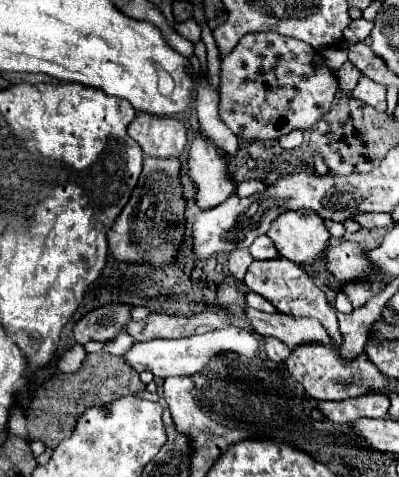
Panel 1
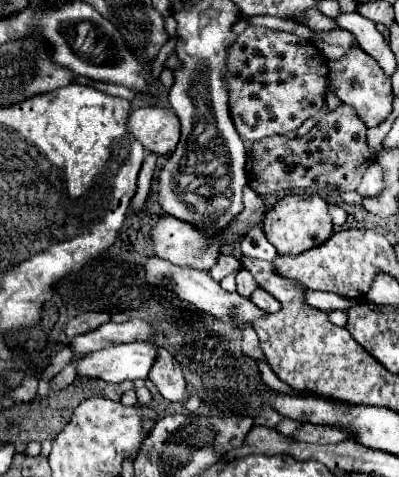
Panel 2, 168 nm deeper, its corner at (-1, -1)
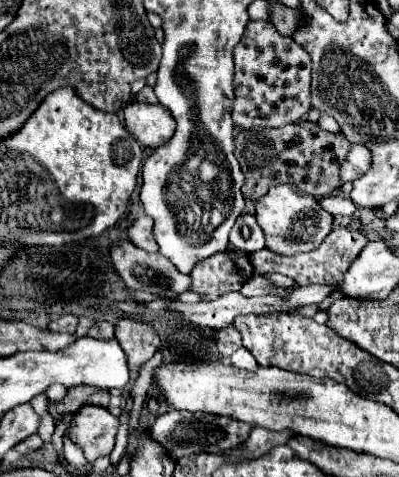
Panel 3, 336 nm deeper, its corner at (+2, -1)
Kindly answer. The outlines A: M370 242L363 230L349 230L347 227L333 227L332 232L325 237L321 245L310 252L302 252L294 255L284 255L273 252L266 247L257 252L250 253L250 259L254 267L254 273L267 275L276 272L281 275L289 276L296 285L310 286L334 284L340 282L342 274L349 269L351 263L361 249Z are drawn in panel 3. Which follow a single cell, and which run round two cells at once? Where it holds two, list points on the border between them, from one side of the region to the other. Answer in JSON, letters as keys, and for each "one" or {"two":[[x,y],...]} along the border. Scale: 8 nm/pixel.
{"A":"one"}

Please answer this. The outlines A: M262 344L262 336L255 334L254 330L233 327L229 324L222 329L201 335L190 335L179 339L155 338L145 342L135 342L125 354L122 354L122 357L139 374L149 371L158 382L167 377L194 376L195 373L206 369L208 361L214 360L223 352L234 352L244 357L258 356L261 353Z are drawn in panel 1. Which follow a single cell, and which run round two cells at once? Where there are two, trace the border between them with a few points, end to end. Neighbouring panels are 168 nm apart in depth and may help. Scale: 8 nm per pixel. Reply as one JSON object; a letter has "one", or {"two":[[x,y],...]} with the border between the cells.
{"A":"one"}

